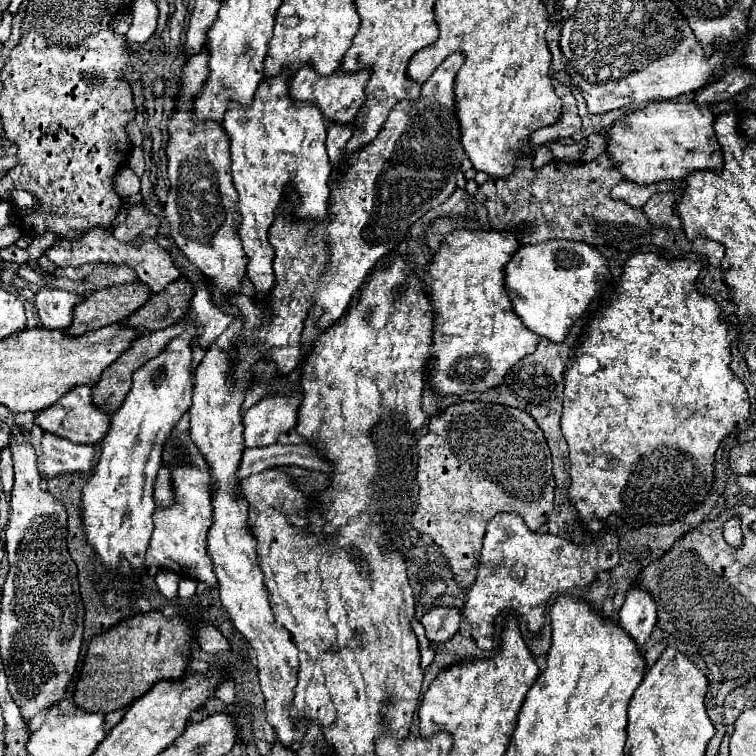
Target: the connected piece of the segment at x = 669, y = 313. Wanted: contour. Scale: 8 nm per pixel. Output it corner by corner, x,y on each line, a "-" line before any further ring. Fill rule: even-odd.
652,252
632,256
624,266
624,274
618,282
618,290
612,296
612,302
606,308
602,308
594,320
590,320
584,342
576,349
572,359
572,368
566,370
562,434
570,448
572,484
568,488
568,496
570,504
576,508
582,528
588,532
599,532
606,525
610,514
618,514
628,524
628,528
640,528
650,524
672,524
684,518
688,512
692,512
696,506
704,502
714,484
714,454
720,442
736,428
738,422
750,416
746,386
734,376
734,372
728,366
732,360
730,326
720,318
720,306
710,296
698,292
696,278
700,272
702,272
700,260
662,260

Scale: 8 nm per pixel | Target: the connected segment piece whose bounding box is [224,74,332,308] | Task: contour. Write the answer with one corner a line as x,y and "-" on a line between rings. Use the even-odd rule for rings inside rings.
288,74
260,82
250,108
234,104
224,116
224,130
230,138
234,188
240,196
238,206
242,214
240,240
248,256
246,276
254,284
254,298
266,308
270,290
274,286
274,248
268,242
268,230
274,224
280,200
286,188
298,194
298,204
292,208
298,220
322,222
328,212
330,186
328,178
332,164
326,154
326,122
314,104
296,104
288,96

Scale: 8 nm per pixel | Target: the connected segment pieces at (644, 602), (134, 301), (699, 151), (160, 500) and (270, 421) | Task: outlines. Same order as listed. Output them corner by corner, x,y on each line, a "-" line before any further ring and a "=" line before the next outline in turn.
632,588
626,594
626,602
618,616
618,624
638,646
642,646
656,626
656,604
644,588
=
136,280
136,282
130,282
130,284
118,284
118,286
110,286
110,288
102,288
102,290
96,290
92,294
86,294
84,300
78,306
74,306
70,328
64,328
64,334
82,336
90,330
98,330
102,326
118,324
118,322
126,320
134,310
138,310
150,298
150,292
152,290
146,284
=
650,102
646,108
632,112
616,124
608,136
608,154
618,172
636,184
662,180
684,180
696,170
722,170
722,150
714,134
716,112
694,102
=
162,466
158,470
158,478
154,482
154,502
158,508
174,504
174,490
172,490
172,480
170,480
170,470
=
300,394
266,396
246,412
244,418
244,446
262,448
278,440
282,432
296,426

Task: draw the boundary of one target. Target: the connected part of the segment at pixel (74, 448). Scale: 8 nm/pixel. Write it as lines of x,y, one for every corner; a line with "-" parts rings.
44,432
42,436
42,476
54,478
64,472
88,472
94,466
94,446
74,444
66,438

